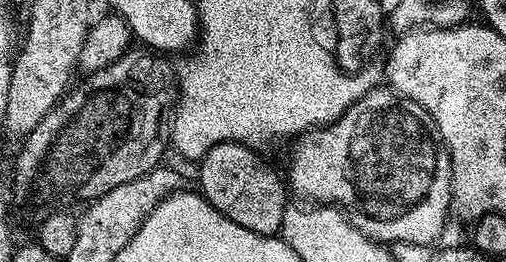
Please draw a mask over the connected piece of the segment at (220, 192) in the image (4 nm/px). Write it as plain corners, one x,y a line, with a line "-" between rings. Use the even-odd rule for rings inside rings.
220,142
201,158
199,169
201,169
201,187
199,193
202,198
206,198
227,220
235,220
239,228
247,228
247,232
259,232
260,234
280,235
283,224
283,212
287,205
287,186
277,175
277,170
269,162
261,159
262,155
258,151
252,150
244,142

